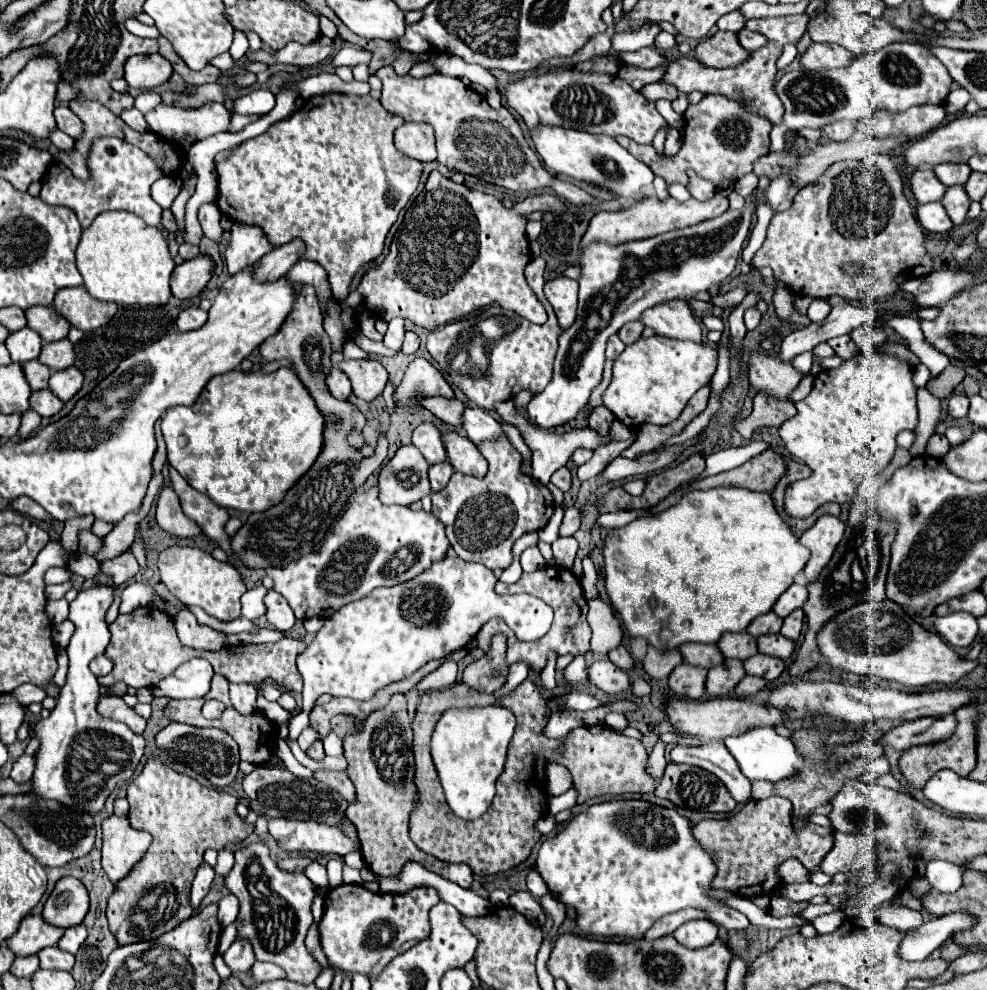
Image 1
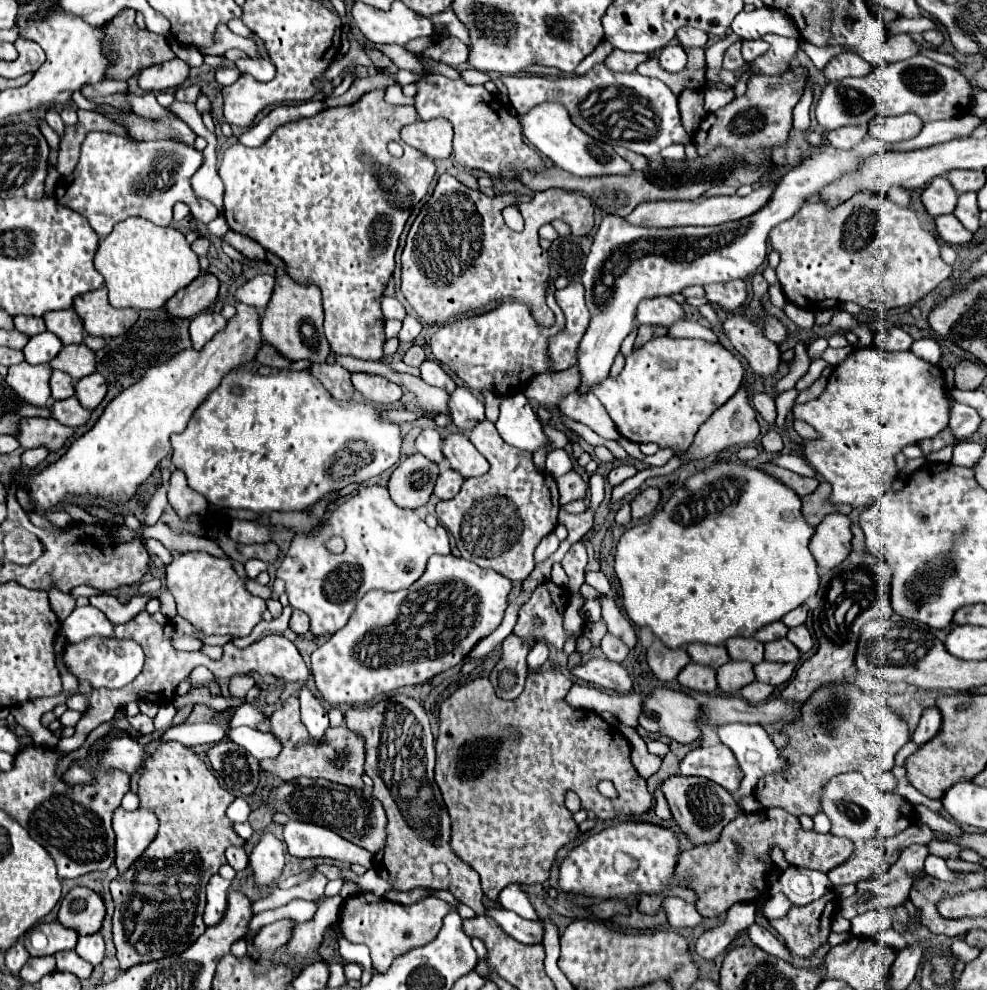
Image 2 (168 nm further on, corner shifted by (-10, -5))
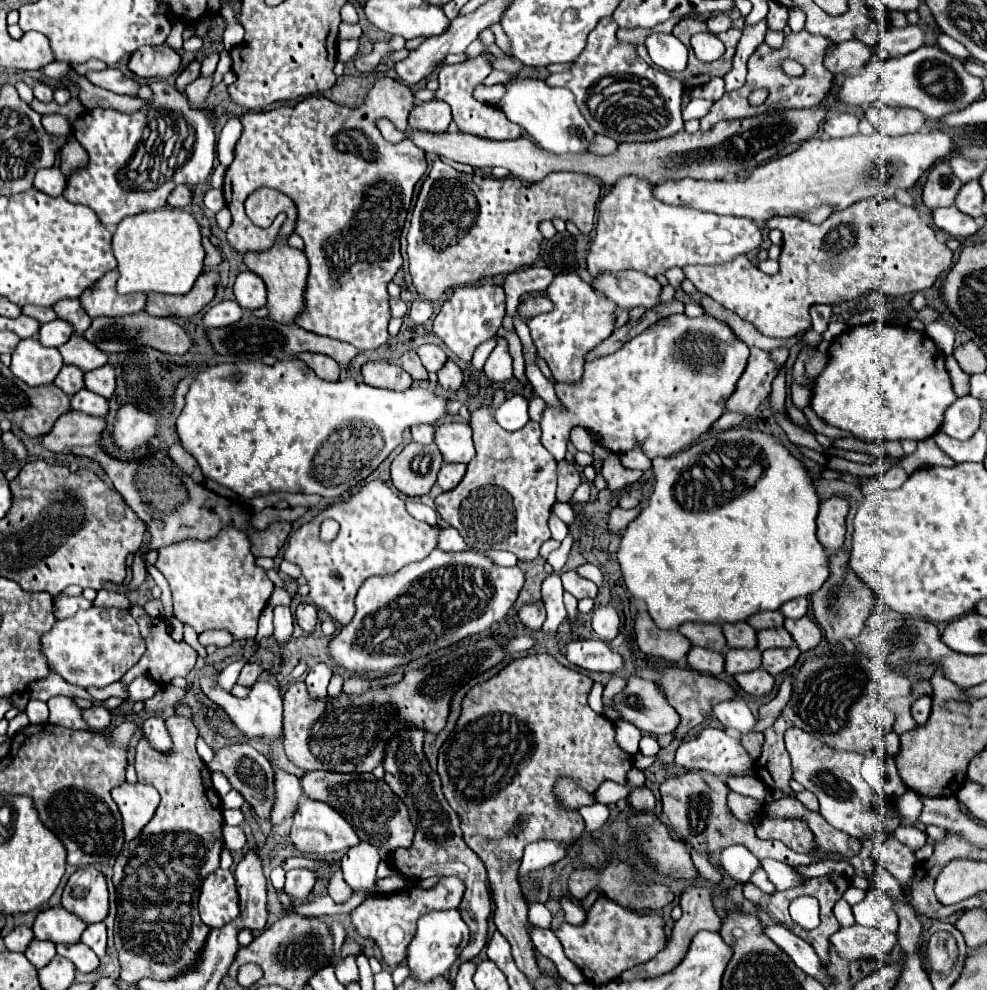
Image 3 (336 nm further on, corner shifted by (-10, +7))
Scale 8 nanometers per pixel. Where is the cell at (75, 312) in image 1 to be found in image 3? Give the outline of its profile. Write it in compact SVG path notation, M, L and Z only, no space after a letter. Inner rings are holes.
M111 271L105 273L93 287L85 289L79 297L83 309L91 319L95 317L125 317L135 315L145 309L145 295L133 293L133 295L119 295L115 291L119 273Z

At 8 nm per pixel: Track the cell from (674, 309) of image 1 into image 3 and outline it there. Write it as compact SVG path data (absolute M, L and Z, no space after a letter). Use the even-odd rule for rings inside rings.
M639 271L617 273L615 277L599 277L599 281L595 281L593 287L603 291L623 309L635 309L635 307L651 309L661 303L659 281Z

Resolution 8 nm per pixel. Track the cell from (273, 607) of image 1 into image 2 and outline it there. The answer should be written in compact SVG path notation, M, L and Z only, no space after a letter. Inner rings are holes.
M293 611L291 621L289 621L289 629L295 631L297 635L305 635L309 631L309 617L303 611Z

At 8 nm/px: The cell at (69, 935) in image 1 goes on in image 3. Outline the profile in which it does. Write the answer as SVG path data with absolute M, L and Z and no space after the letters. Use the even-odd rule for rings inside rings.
M93 923L87 925L87 929L81 935L81 941L89 945L97 957L105 955L105 945L107 945L107 933L105 933L105 923Z

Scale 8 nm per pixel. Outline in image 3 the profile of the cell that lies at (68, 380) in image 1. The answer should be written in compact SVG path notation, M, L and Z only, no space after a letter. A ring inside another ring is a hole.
M103 365L95 371L87 371L83 381L89 391L95 391L97 395L101 395L105 399L109 399L115 391L115 371L111 365Z

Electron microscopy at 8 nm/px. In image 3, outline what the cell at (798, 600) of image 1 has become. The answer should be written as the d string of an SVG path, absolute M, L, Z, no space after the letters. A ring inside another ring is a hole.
M797 597L797 599L791 599L787 601L785 605L781 605L779 609L785 617L791 617L791 619L799 619L807 613L807 599L805 597Z

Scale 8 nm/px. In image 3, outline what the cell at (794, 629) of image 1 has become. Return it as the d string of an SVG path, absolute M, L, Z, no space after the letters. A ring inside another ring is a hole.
M809 617L785 619L785 629L791 633L795 645L801 651L809 651L809 649L817 647L819 641L821 641L821 631Z

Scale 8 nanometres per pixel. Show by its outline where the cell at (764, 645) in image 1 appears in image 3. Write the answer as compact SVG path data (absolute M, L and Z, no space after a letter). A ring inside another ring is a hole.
M767 629L757 633L757 647L761 651L773 649L773 647L791 647L793 637L787 633L787 629Z

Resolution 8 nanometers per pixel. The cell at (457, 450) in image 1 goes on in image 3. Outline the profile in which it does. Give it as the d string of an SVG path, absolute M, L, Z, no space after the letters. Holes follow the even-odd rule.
M441 423L435 427L435 445L447 463L469 463L475 457L471 427L467 423Z

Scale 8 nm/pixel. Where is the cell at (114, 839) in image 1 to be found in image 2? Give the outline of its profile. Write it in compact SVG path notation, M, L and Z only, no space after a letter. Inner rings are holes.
M117 807L113 813L113 829L117 835L117 857L115 865L119 873L125 873L127 865L131 865L139 853L147 849L147 845L153 841L157 833L159 821L155 819L155 813L151 809L135 809L125 811L123 807Z

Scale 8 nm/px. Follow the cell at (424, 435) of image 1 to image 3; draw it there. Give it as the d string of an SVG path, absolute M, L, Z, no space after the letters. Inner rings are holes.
M425 423L423 425L413 425L411 435L413 435L413 441L417 441L421 445L431 445L435 429L433 429L433 425L425 425Z

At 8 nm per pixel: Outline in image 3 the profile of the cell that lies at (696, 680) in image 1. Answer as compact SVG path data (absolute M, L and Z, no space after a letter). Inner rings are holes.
M693 647L687 653L687 663L691 669L707 675L721 675L723 673L723 655L715 653L711 649Z

